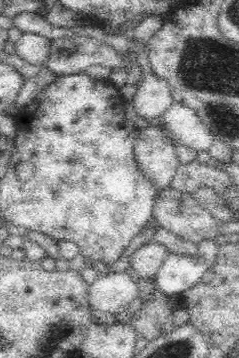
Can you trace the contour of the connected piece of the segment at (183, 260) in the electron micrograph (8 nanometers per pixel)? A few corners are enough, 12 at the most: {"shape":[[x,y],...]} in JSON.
{"shape":[[170,251],[156,275],[168,297],[200,283],[207,261],[200,252]]}

